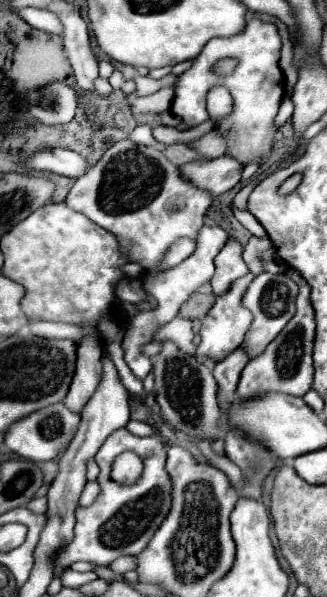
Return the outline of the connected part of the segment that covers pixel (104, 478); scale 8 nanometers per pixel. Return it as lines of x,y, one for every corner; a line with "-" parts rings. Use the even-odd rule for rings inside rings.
120,428
108,436
108,440
102,444
98,454
94,456
98,462
100,474
100,494
94,500
90,508
78,508
76,510
76,526
74,526
74,540
70,546
66,546
60,554
56,554
56,566
68,568
72,562
86,560
94,564
112,564
118,556
138,556
162,520
166,518
170,510
172,500
172,482
168,478
168,472
164,468
166,464
166,450
158,436
140,438
130,434
126,428
-
122,452
134,452
140,456
144,470
142,476
134,484
118,484
110,478
112,462

